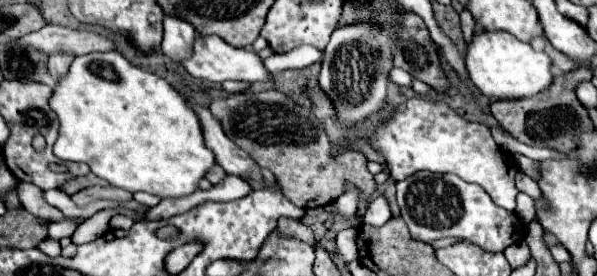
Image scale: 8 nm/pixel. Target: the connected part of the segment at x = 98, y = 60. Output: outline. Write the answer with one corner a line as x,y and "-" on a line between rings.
118,51
74,57
68,75
54,87
50,103
60,119
54,155
62,161
88,163
92,173
106,179
112,187
130,193
146,191
160,199
188,197
198,189
200,179
216,165
216,157
204,143
202,123
184,97
168,81
132,65

